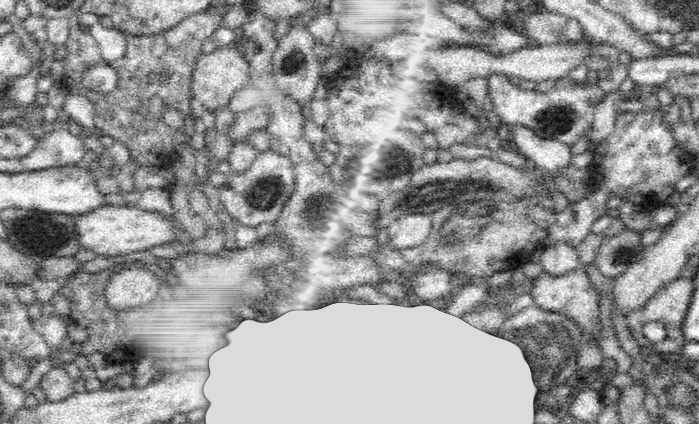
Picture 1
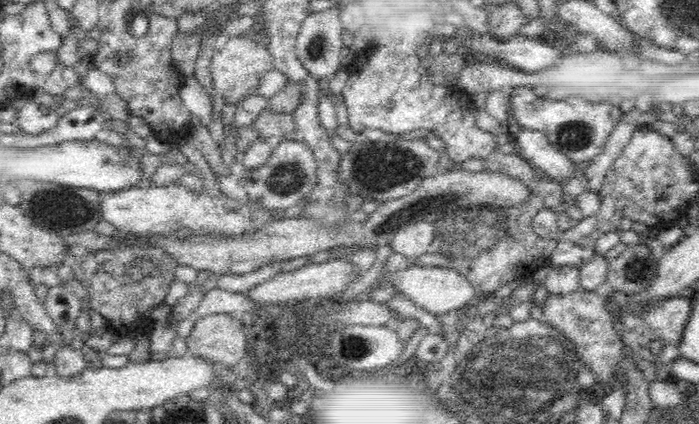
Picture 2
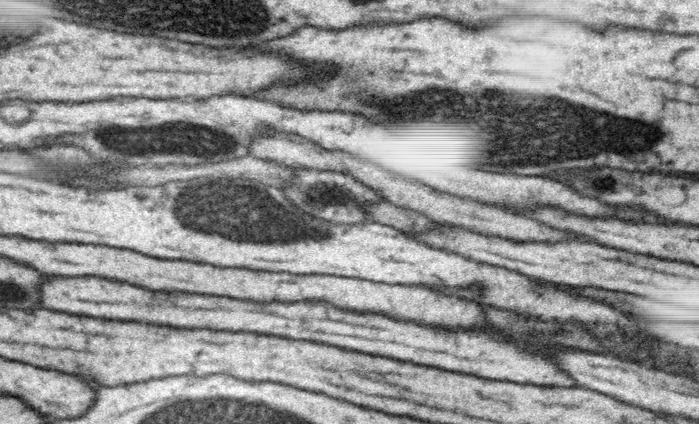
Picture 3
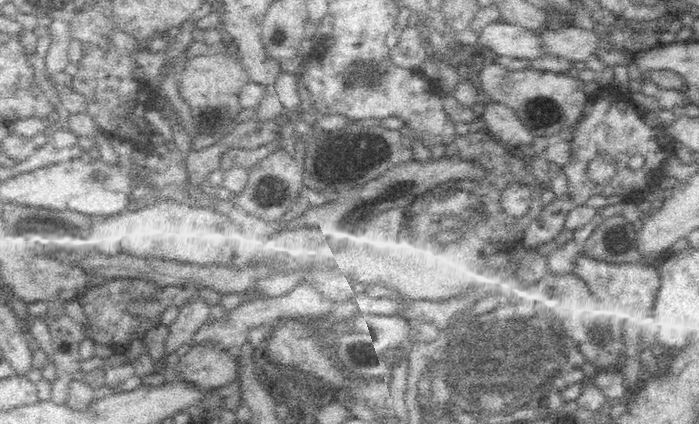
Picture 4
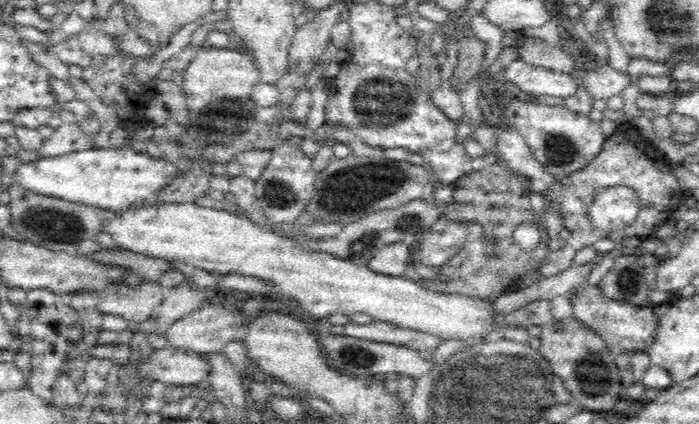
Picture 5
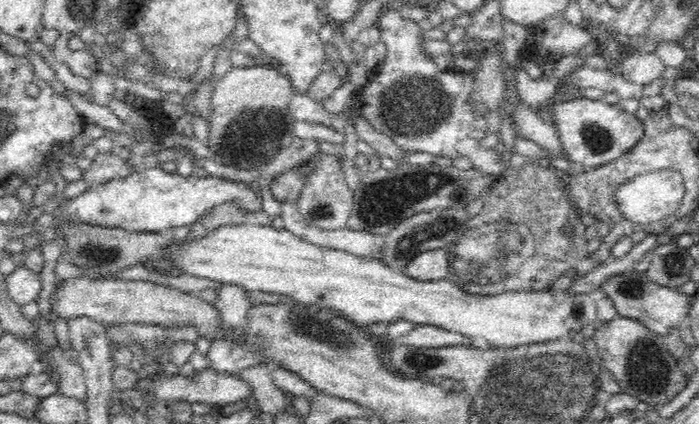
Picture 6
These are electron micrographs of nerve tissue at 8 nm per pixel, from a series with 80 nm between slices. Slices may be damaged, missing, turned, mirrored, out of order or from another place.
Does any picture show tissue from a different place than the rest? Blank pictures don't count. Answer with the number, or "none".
3

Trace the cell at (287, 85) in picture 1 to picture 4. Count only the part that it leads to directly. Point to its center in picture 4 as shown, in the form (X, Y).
(284, 27)

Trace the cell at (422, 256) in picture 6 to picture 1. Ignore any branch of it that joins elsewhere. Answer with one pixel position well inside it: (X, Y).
(410, 230)

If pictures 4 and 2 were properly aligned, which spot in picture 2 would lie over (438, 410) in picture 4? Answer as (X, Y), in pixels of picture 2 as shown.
(439, 423)

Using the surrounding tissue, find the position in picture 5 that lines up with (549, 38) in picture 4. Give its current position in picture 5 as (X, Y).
(570, 80)

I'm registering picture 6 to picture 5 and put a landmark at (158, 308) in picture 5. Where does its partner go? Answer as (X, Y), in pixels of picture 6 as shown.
(208, 331)

